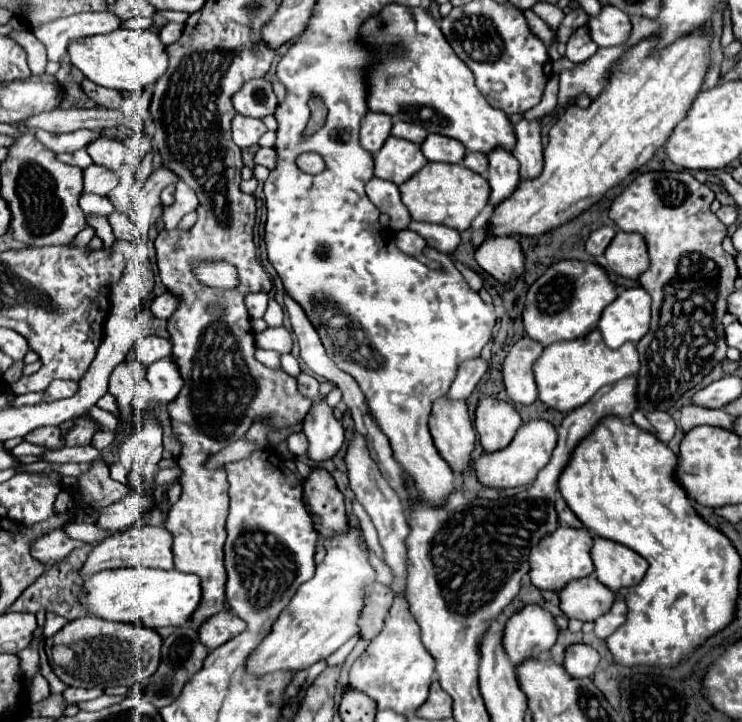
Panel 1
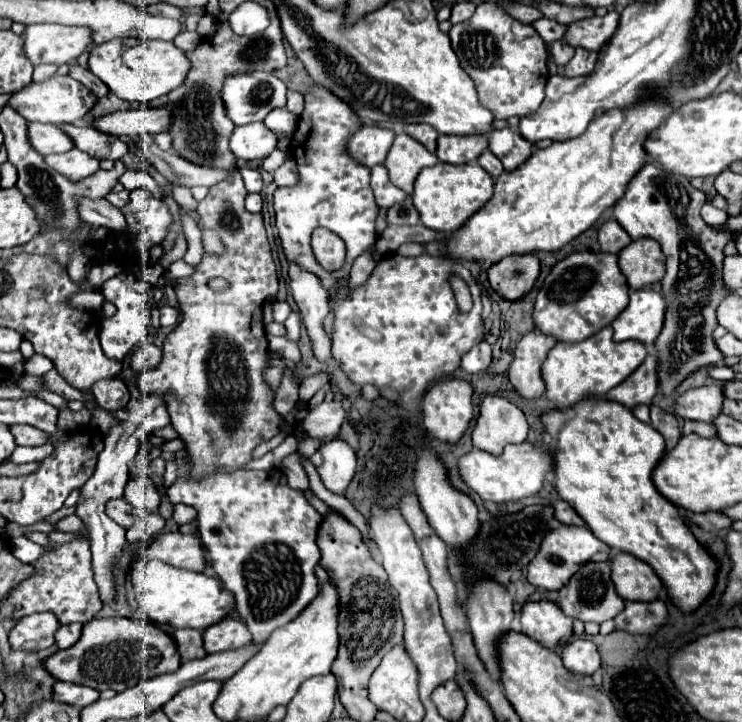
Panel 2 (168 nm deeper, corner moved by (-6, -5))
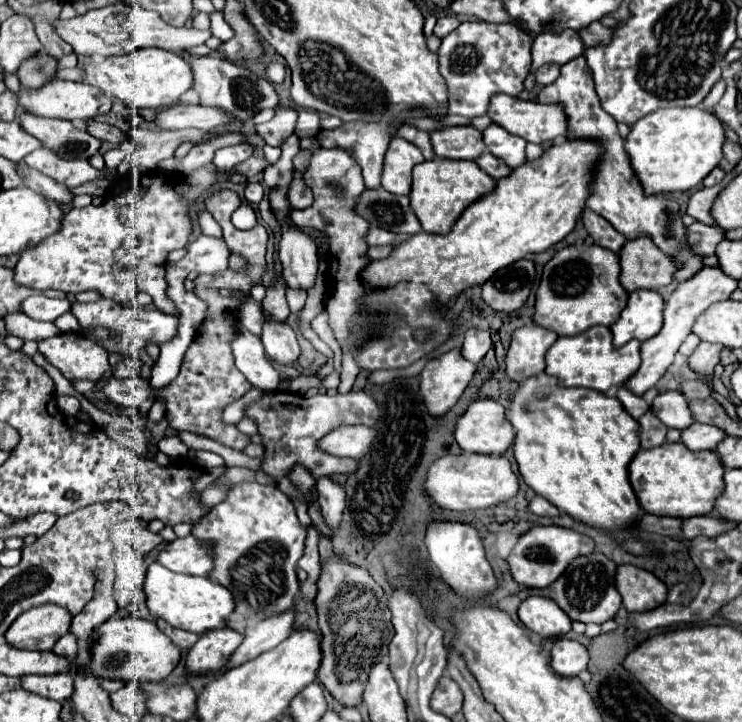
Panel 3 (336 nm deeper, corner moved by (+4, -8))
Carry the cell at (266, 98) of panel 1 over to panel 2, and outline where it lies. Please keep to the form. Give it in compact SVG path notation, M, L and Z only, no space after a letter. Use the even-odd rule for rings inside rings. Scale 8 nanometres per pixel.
M243 72L243 74L229 74L223 80L221 88L221 100L227 110L227 116L233 120L235 126L245 126L251 122L263 122L265 116L285 106L285 94L287 86L271 72Z

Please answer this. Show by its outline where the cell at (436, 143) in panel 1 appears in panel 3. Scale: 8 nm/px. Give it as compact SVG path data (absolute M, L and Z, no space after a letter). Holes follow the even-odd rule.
M471 125L433 131L431 143L435 155L443 159L477 159L485 151L481 131Z

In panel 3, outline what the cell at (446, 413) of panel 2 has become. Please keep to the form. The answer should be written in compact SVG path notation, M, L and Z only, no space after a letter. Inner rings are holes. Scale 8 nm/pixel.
M459 349L433 359L421 371L421 399L431 417L443 417L463 395L475 373L475 365L465 361Z

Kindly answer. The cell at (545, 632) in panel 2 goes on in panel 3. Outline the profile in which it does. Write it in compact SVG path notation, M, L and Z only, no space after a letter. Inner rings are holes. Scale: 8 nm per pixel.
M527 597L517 615L523 627L539 637L561 637L571 631L569 617L547 597Z

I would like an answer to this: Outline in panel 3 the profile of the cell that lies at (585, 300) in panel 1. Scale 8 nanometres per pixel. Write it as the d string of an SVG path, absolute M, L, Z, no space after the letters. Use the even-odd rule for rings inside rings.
M571 245L557 251L543 267L533 321L557 335L579 335L595 325L613 325L625 305L627 291L619 283L617 253L599 245Z

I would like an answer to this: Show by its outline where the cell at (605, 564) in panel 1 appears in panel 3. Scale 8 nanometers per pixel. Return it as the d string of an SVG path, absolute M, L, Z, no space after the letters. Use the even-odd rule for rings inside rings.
M619 565L615 585L623 597L623 605L631 613L655 609L667 597L667 587L653 573L635 565Z

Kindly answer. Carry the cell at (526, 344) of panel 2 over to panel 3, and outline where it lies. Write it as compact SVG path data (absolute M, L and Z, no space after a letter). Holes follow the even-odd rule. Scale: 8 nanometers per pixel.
M525 325L511 335L511 345L505 357L505 375L517 383L543 373L545 351L557 341L557 333L539 325Z

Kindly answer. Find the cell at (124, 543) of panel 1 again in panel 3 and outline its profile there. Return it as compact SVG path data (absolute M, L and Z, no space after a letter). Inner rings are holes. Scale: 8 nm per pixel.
M185 537L185 539L175 539L165 545L163 551L159 551L157 561L175 571L175 573L185 573L185 575L209 575L213 569L211 555L207 555L207 549L197 543L195 537Z

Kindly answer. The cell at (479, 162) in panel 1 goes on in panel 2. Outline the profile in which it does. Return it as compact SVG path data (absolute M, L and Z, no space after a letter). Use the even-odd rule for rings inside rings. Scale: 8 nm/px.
M485 150L485 152L479 156L477 162L479 162L479 164L493 176L493 180L499 178L499 176L503 174L503 170L505 170L503 164L501 164L501 160L499 160L491 150Z

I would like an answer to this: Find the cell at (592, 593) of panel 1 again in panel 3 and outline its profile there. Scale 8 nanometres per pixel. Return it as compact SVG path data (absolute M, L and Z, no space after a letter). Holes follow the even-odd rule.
M593 551L591 555L577 557L575 561L571 561L569 569L565 569L565 573L553 585L545 587L545 589L525 589L519 593L519 597L521 599L527 599L529 595L549 597L569 615L571 621L605 623L605 621L613 619L621 607L621 595L615 589L615 569L617 569L617 565L611 559L607 559L599 551Z

